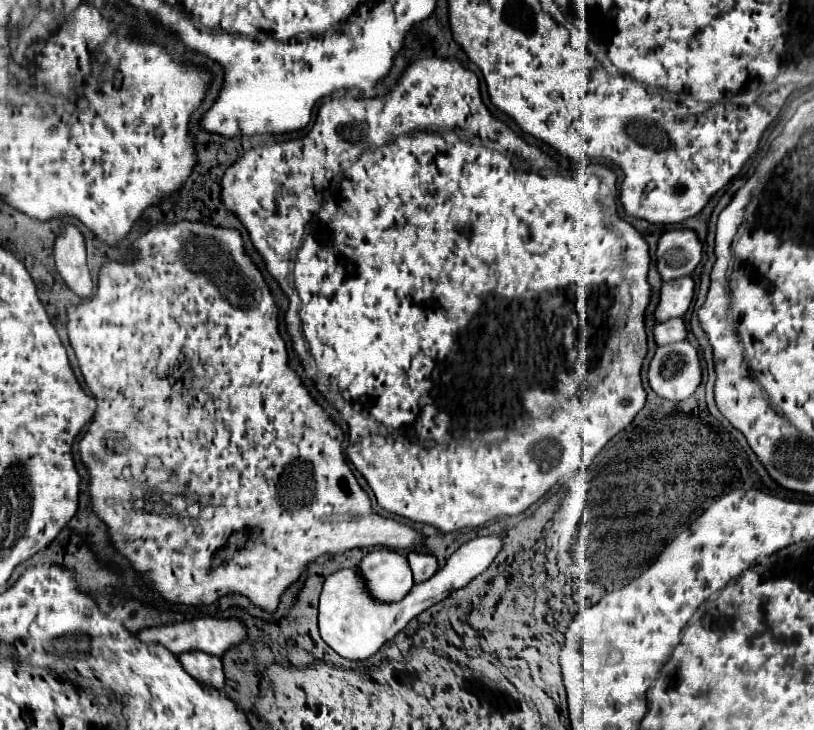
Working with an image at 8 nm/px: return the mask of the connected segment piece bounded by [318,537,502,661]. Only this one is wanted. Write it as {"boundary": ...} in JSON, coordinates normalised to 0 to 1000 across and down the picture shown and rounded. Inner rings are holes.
{"boundary":[[[585,736],[570,744],[565,752],[560,752],[548,774],[538,779],[526,796],[509,799],[501,818],[496,823],[489,823],[486,829],[467,829],[464,823],[457,823],[452,818],[452,807],[447,807],[447,796],[442,796],[442,785],[437,785],[440,777],[418,779],[400,790],[398,807],[393,815],[393,840],[391,840],[391,859],[396,875],[418,897],[425,903],[452,903],[457,900],[474,878],[479,878],[486,867],[491,867],[504,848],[523,837],[526,832],[536,829],[538,823],[548,821],[555,810],[575,801],[582,790],[587,790],[612,760],[617,749],[614,736]]]}

